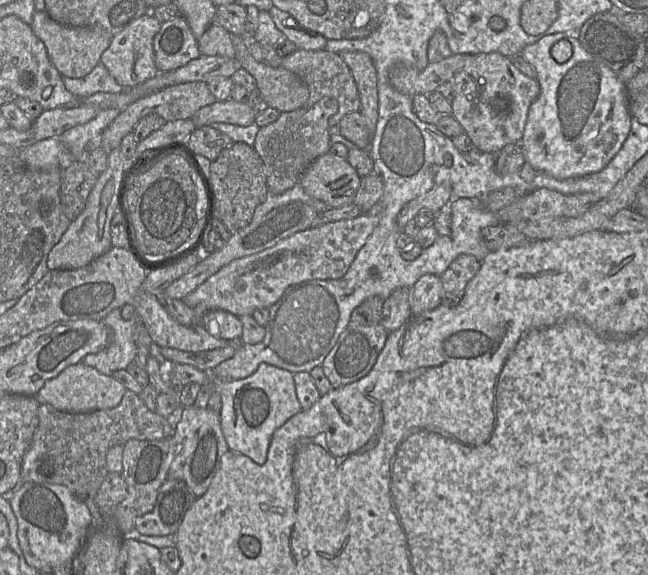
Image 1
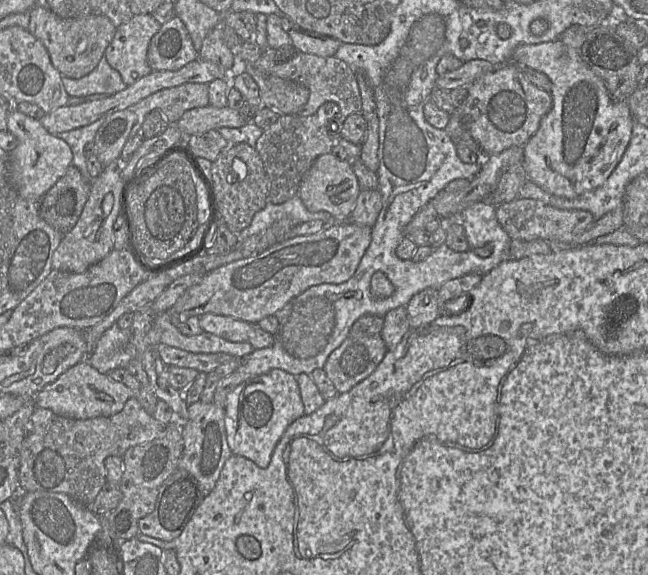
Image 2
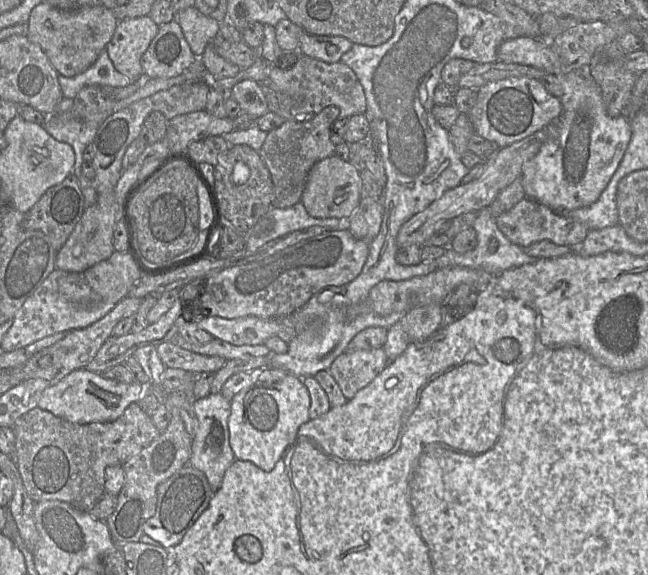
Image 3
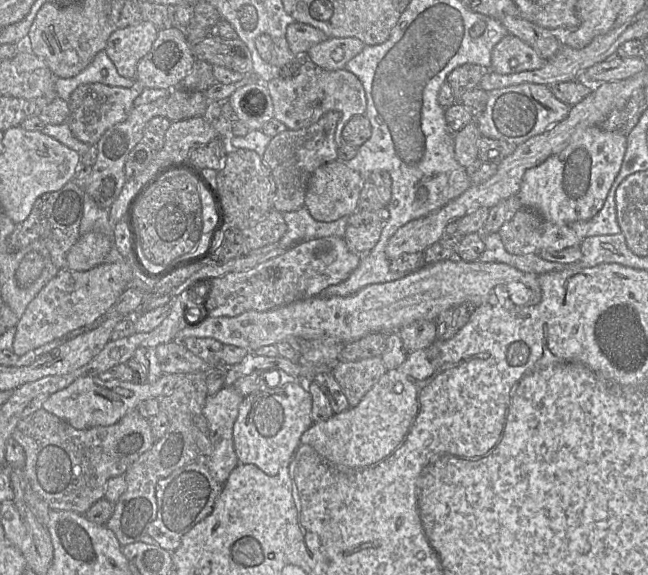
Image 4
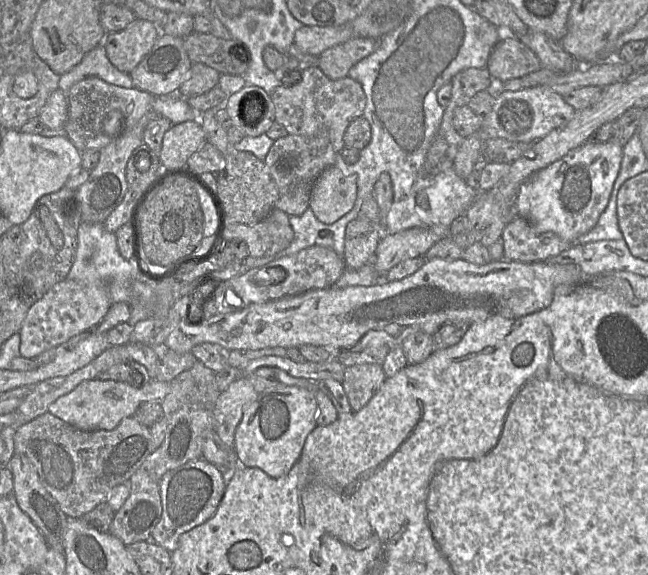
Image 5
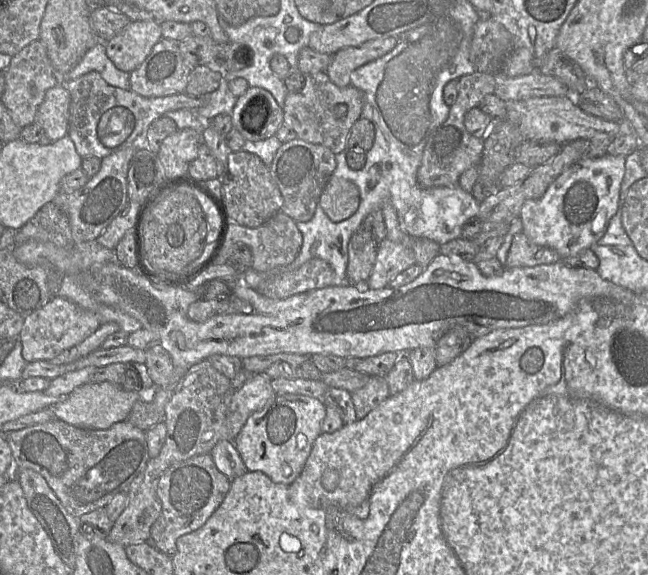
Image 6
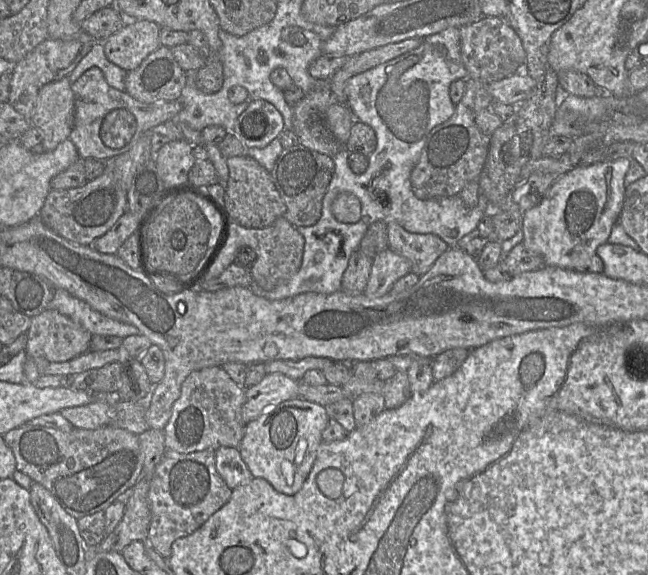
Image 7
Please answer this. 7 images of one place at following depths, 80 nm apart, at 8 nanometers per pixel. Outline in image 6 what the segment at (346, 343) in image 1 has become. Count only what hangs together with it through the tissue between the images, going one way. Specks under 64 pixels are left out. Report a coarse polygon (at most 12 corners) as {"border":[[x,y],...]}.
{"border":[[370,376],[351,393],[357,420],[390,396],[385,377]]}

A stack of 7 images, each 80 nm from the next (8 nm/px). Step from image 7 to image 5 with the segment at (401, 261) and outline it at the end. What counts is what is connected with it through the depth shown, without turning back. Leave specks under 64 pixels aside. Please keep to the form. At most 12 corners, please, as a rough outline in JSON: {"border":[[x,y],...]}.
{"border":[[410,228],[383,234],[373,265],[381,278],[410,258],[424,257],[441,236]]}

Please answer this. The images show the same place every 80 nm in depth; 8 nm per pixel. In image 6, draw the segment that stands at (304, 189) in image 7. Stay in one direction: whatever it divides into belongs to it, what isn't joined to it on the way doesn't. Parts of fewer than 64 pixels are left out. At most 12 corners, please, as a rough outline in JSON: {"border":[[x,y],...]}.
{"border":[[299,138],[269,166],[281,212],[310,221],[335,154]]}

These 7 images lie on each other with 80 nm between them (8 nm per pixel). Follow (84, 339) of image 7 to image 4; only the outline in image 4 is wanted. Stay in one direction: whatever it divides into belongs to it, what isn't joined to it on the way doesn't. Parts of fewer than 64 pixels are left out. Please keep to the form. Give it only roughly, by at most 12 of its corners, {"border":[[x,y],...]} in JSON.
{"border":[[130,260],[61,269],[16,325],[17,356],[104,315]]}

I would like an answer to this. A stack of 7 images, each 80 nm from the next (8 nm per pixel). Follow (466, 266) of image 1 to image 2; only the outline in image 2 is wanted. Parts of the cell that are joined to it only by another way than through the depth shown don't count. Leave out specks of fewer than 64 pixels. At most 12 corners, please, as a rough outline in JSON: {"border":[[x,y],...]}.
{"border":[[471,273],[438,289],[440,315],[458,315],[482,276]]}

